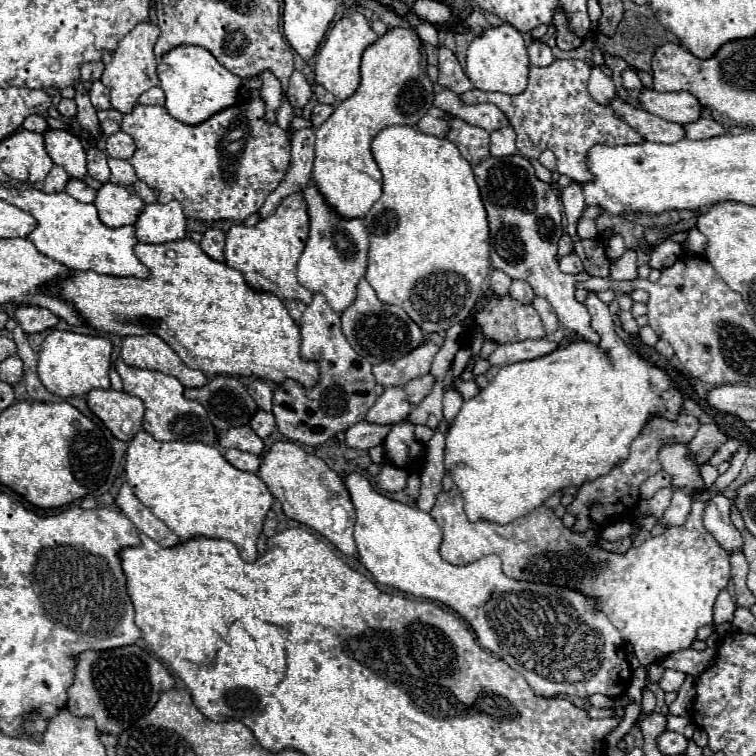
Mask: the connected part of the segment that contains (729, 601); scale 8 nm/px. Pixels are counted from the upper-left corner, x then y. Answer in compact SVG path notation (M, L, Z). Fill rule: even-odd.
M721 591L717 601L715 601L715 617L713 617L713 623L715 623L715 629L723 623L729 623L733 619L733 613L735 613L735 601L733 597L727 593L727 591Z

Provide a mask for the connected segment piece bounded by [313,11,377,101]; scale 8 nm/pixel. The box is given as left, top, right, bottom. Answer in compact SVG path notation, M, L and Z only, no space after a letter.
M359 11L345 13L339 21L335 21L323 47L319 49L319 53L315 57L315 71L313 71L315 83L323 85L331 95L337 97L337 101L345 101L347 97L351 97L359 87L361 55L363 55L365 47L371 45L375 39L377 39L377 35L371 29L371 25L363 13L359 13Z

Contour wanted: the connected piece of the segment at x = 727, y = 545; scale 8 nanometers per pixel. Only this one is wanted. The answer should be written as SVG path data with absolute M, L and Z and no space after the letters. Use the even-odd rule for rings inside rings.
M723 495L711 499L705 509L703 525L725 551L735 551L735 549L741 549L743 539L729 519L729 509L731 509L731 499Z

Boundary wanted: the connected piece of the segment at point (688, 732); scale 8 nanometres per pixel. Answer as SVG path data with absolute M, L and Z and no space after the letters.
M668 714L667 731L677 731L677 733L685 735L687 739L691 739L691 735L695 733L695 723L689 717Z

